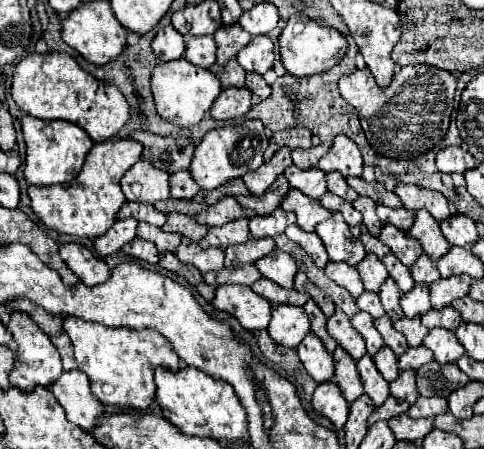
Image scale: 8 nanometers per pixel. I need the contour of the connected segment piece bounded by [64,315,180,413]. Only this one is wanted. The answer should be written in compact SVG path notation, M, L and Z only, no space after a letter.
M68 315L64 319L64 331L72 339L78 369L88 375L96 399L106 405L118 405L122 409L144 413L148 411L156 397L154 369L156 367L164 367L170 371L180 369L180 359L178 355L174 355L170 343L166 343L166 339L160 333L150 329L146 331L112 329Z

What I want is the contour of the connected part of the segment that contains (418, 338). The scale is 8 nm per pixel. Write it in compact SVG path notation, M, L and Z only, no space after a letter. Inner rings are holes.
M402 317L394 323L394 329L404 333L406 341L410 347L420 347L422 345L422 339L428 335L428 329L422 327L420 319L414 317L414 319L408 319L408 317Z

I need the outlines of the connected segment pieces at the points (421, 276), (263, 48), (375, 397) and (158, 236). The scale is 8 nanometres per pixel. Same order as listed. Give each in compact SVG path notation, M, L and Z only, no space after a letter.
M424 253L418 257L418 261L414 263L414 267L410 267L410 273L412 273L414 283L426 283L426 285L430 285L430 283L434 283L434 281L440 279L436 263L430 257L426 257Z
M266 35L254 37L252 43L238 53L238 63L246 73L254 71L264 75L274 63L274 43Z
M364 355L356 365L358 365L362 385L364 385L364 393L372 399L376 407L382 405L388 397L388 381L378 373L370 355Z
M138 223L138 233L136 235L140 239L152 241L160 253L166 253L166 251L174 253L180 239L182 239L182 235L170 235L170 233L162 231L162 229L154 227L154 225L148 225L148 223Z

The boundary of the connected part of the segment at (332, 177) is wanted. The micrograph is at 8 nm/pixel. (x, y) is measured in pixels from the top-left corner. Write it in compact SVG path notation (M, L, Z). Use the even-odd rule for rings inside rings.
M328 173L326 175L326 181L328 181L328 191L338 195L338 197L344 197L346 191L348 191L348 185L346 185L346 179L338 173Z

